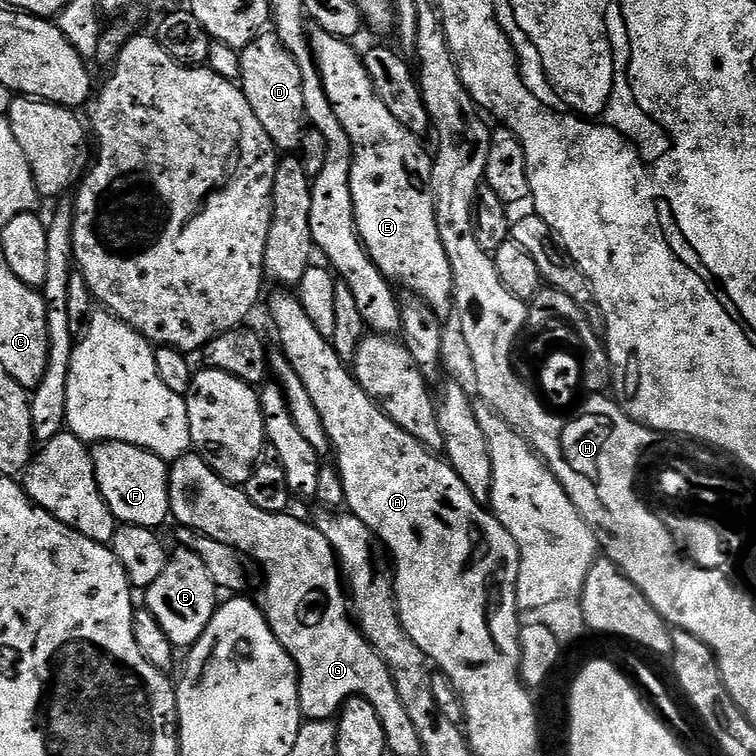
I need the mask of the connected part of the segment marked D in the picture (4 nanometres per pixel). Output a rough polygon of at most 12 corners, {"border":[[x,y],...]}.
{"border":[[275,34],[239,49],[238,81],[273,148],[304,140],[302,70]]}

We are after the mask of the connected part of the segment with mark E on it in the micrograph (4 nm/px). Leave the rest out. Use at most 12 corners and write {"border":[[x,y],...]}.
{"border":[[310,32],[350,145],[360,241],[440,317],[454,274],[432,156],[382,102],[363,55]]}

